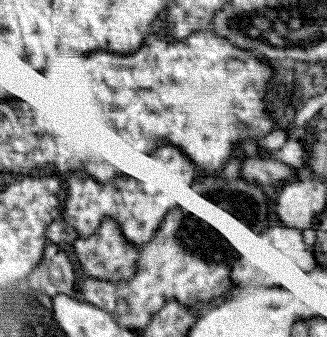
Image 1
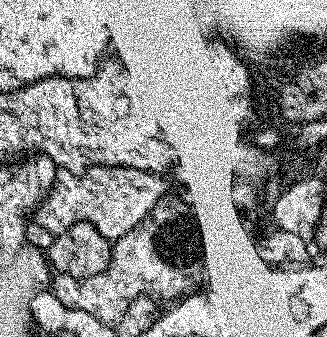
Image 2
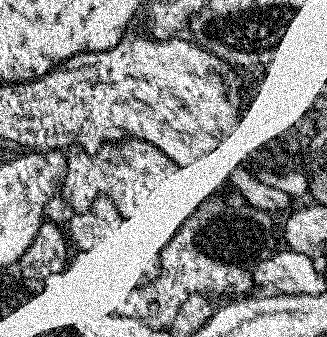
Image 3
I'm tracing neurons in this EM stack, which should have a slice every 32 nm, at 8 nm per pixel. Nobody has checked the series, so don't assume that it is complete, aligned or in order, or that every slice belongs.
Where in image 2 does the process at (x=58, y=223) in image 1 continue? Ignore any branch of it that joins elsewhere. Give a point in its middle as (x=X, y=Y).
(x=39, y=235)

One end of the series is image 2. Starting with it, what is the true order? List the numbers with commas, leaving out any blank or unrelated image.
2, 3, 1

